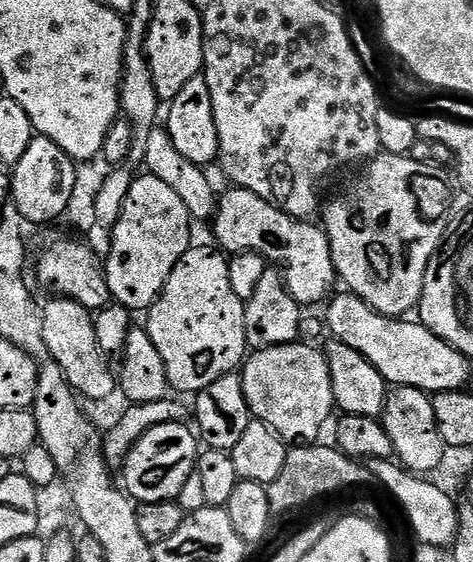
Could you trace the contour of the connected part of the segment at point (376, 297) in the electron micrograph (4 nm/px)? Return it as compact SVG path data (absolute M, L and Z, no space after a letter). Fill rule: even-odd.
M380 154L366 165L367 173L356 182L355 188L348 190L344 196L339 196L336 200L326 201L325 207L322 209L321 219L322 227L325 229L331 241L331 253L333 254L333 266L335 267L336 277L340 281L343 280L348 284L350 291L354 295L360 296L370 308L377 310L382 316L390 316L392 318L403 318L408 315L407 312L416 307L423 293L423 283L425 282L425 270L429 266L429 262L434 258L436 252L439 251L439 245L445 239L445 233L448 231L447 211L451 208L451 188L442 180L442 175L433 174L432 169L428 165L412 160L410 156L388 156Z

